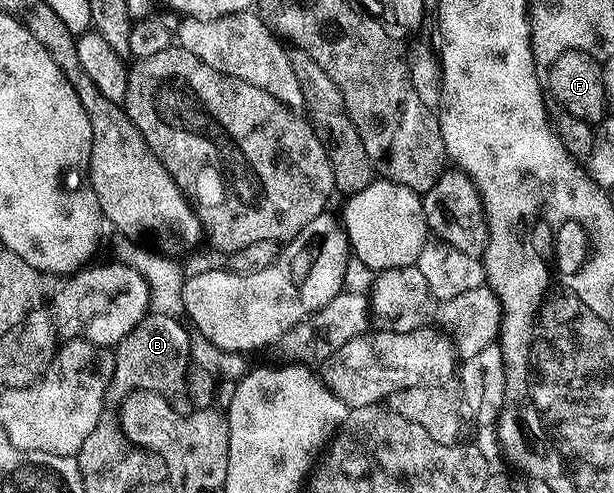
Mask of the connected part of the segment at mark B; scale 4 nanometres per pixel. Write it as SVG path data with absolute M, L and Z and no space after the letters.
M149 312L114 346L116 362L114 375L106 394L109 406L119 406L126 395L135 389L151 389L174 411L187 413L192 404L186 391L186 379L190 368L191 341L190 333L184 330L183 320L172 315Z

